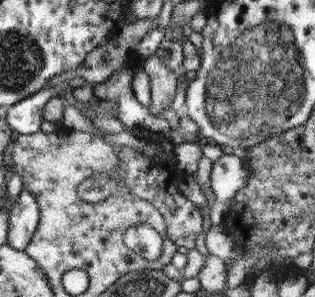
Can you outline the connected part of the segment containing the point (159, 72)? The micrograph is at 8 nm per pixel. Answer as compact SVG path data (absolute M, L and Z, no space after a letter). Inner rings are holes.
M154 54L144 59L144 71L149 75L151 101L149 113L163 118L163 111L172 106L178 83L177 73L164 66L163 62Z

